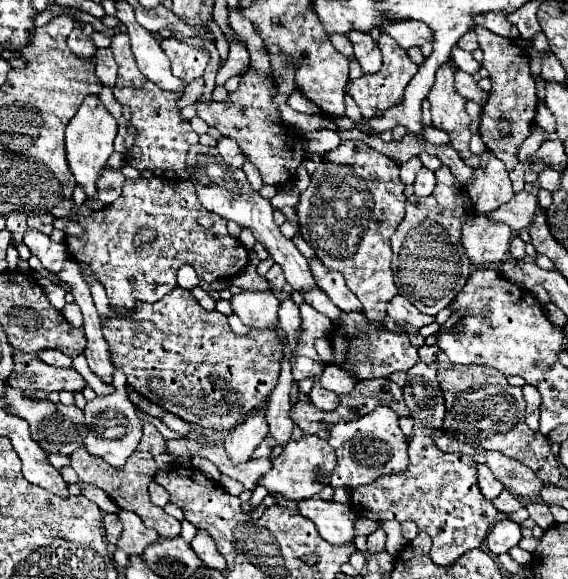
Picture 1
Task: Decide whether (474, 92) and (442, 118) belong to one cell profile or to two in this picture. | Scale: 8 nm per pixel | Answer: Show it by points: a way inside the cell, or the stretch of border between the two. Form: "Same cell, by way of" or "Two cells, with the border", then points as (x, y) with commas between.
Two cells, with the border (457, 68), (454, 73), (454, 87), (456, 88), (456, 91), (464, 99), (467, 100)

